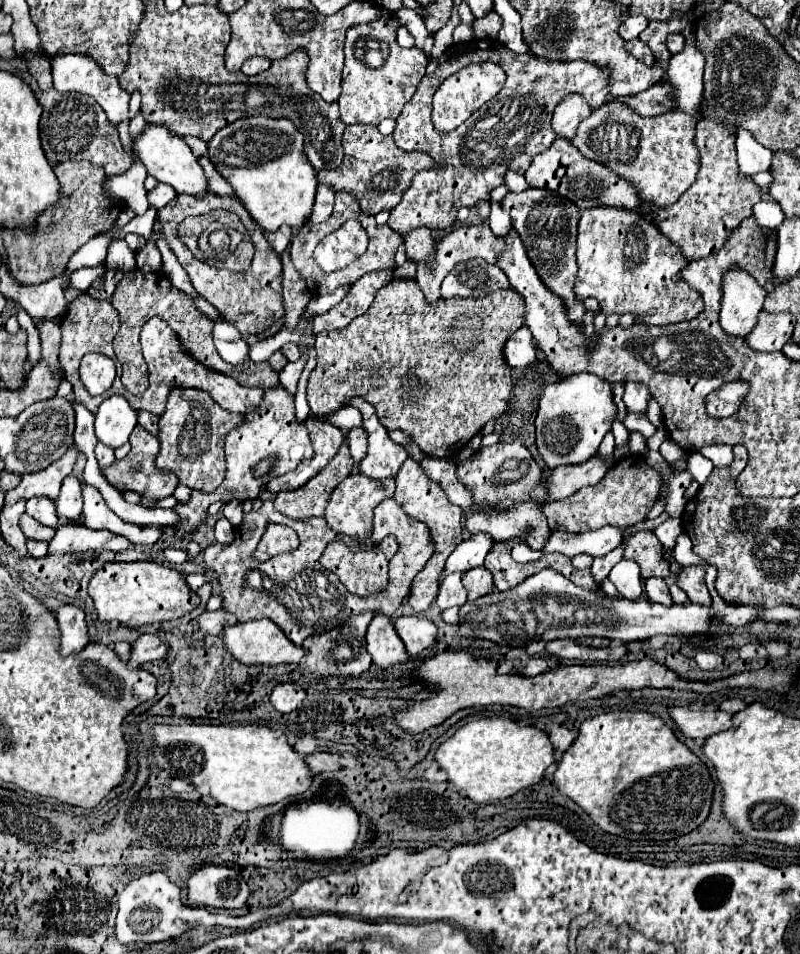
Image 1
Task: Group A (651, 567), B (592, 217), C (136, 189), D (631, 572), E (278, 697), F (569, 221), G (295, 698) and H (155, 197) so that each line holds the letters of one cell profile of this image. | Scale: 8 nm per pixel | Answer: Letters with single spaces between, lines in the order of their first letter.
A
B
C
D
E G
F
H

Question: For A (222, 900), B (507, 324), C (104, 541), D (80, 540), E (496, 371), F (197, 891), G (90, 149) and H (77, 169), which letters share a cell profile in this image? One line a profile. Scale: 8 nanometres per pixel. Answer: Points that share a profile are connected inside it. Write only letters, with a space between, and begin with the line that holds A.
A F
B E
C D
G
H

